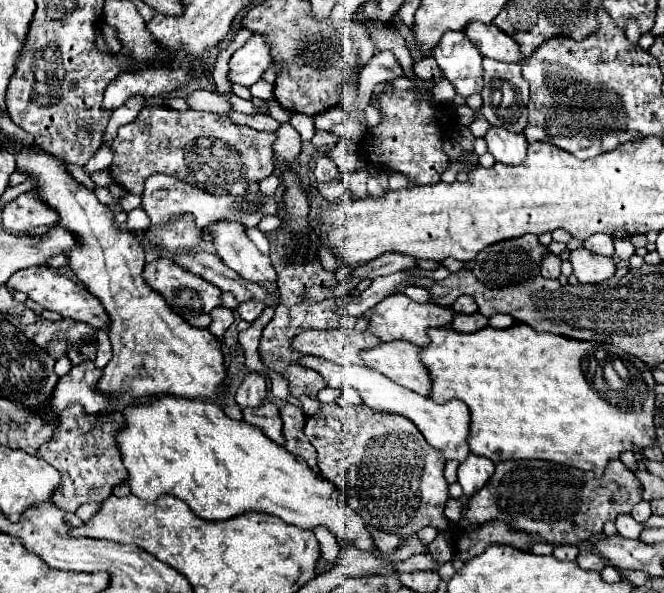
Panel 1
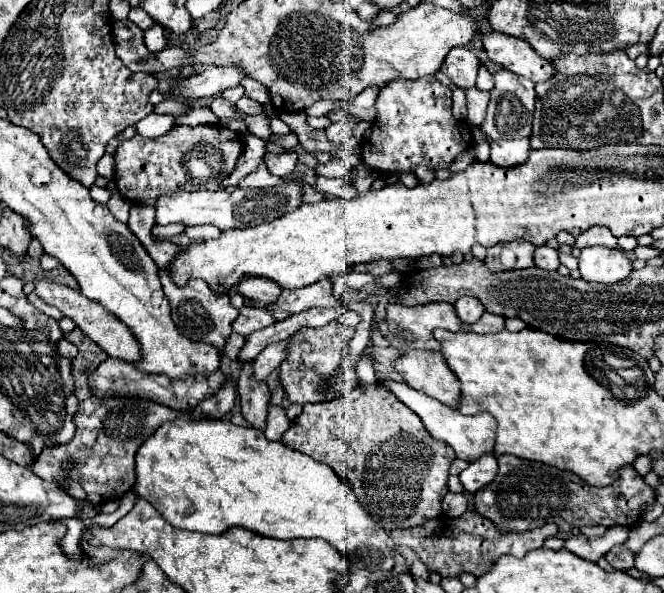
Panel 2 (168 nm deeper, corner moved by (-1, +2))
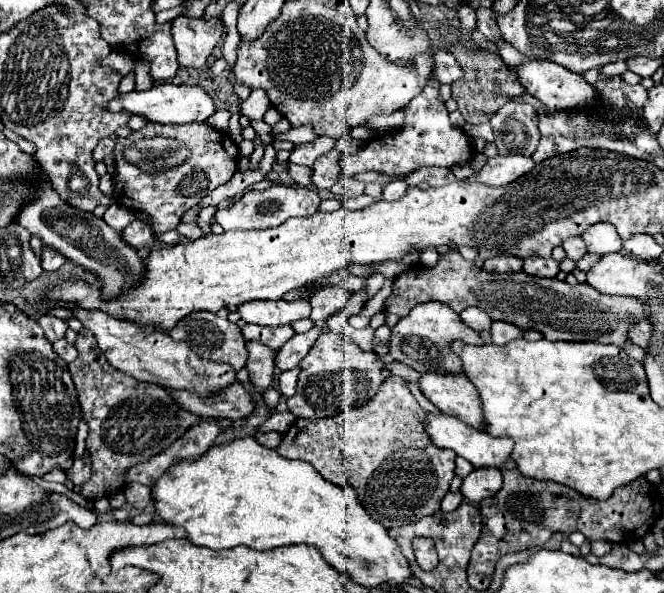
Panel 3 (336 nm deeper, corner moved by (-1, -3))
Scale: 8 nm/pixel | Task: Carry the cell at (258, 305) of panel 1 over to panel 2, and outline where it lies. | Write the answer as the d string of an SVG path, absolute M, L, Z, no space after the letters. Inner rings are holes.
M241 307L239 309L239 317L235 319L233 331L241 333L241 335L249 335L253 331L265 329L269 325L275 323L275 317L271 311L267 309L251 309L251 307Z

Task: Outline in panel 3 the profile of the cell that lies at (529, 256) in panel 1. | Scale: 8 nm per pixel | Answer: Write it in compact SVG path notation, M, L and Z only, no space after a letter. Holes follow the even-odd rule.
M499 254L495 258L485 260L483 268L487 272L497 272L497 274L501 274L501 272L521 272L523 260L521 258L515 258L511 254Z

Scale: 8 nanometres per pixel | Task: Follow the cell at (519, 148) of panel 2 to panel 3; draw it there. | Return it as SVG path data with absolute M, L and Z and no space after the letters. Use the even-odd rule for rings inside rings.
M497 154L495 158L487 160L487 164L479 172L479 180L487 186L505 186L507 182L517 180L519 176L527 174L535 166L533 158L521 154Z

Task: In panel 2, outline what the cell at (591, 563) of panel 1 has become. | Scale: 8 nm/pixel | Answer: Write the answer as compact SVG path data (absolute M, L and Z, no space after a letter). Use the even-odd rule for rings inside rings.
M615 545L607 555L605 559L609 561L609 565L613 569L621 569L621 571L627 571L627 569L633 569L635 567L635 553L631 549L627 549L625 545Z

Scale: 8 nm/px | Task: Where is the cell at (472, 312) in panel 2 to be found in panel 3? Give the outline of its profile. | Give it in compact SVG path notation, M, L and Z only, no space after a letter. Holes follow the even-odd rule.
M475 306L463 310L459 316L461 316L461 320L463 320L469 328L473 328L473 330L477 330L477 332L489 330L489 326L491 326L491 318L489 318L483 310L479 310L479 308L475 308Z

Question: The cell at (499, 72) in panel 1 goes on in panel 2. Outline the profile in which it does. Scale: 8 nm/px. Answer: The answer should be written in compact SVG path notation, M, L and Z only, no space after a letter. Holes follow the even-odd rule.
M505 69L493 73L495 89L491 91L491 101L487 107L487 117L481 123L481 131L497 141L497 139L519 139L531 137L531 121L533 121L533 107L535 107L535 83L519 77L515 73L507 73Z

